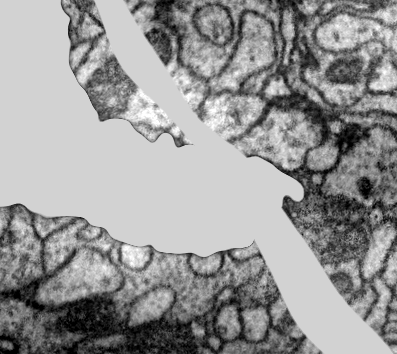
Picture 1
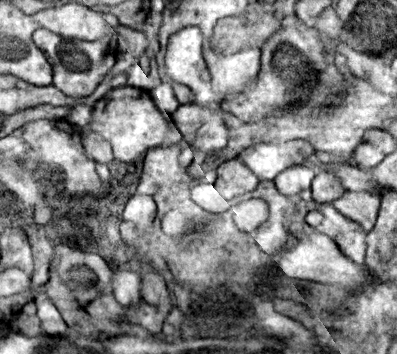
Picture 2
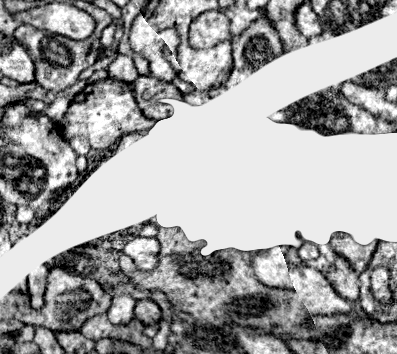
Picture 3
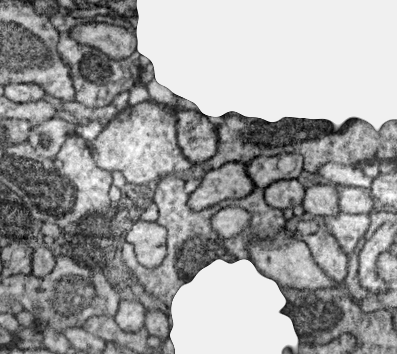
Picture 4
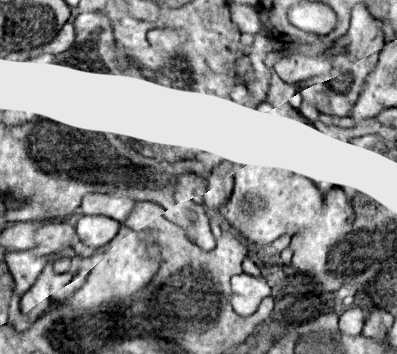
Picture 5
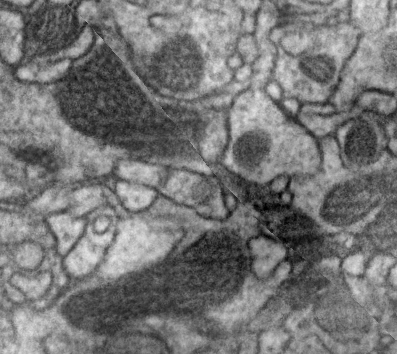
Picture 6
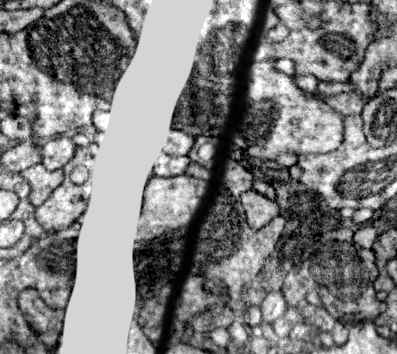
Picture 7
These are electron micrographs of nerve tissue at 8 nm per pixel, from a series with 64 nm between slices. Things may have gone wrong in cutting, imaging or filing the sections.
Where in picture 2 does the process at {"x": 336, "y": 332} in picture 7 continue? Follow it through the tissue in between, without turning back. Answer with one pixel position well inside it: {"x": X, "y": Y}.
{"x": 51, "y": 324}

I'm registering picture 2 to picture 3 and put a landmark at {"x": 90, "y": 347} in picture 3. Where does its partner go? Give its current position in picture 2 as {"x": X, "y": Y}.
{"x": 98, "y": 328}

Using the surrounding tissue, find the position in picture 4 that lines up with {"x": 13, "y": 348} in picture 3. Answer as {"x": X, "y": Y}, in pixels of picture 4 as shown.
{"x": 12, "y": 330}

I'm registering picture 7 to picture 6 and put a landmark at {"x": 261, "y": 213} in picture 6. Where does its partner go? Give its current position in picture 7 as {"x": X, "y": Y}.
{"x": 268, "y": 185}

